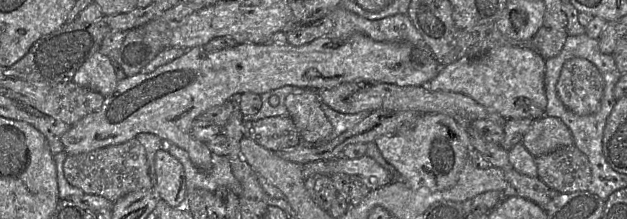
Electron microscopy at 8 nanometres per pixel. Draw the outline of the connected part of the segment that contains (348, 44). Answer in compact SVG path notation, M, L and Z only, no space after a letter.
M360 33L352 34L352 35L348 36L345 39L332 38L332 37L328 37L328 36L323 36L323 37L316 38L313 41L311 41L311 42L309 42L307 44L301 45L301 46L293 46L293 45L289 44L288 42L287 43L278 43L278 42L238 43L236 46L225 48L225 49L221 49L221 50L215 50L215 51L207 51L202 46L197 46L197 47L192 47L192 48L188 49L182 56L180 56L180 57L178 57L178 58L176 58L176 59L174 59L174 60L172 60L172 61L162 65L162 66L159 66L153 72L150 72L150 73L138 73L138 74L135 74L133 76L126 77L125 79L123 79L121 81L118 81L118 84L117 84L115 90L109 96L105 97L105 100L104 100L101 108L98 111L95 111L95 112L92 112L92 113L88 114L87 116L82 118L80 121L78 121L77 123L73 124L70 127L70 129L66 133L64 133L62 135L61 142L62 142L62 145L63 145L63 151L67 155L77 155L77 154L91 152L91 151L94 151L94 150L97 150L97 149L100 149L100 148L104 148L104 147L108 147L108 146L112 146L112 145L122 144L122 143L124 143L124 142L126 142L128 140L131 140L132 138L135 138L138 134L141 134L141 133L153 133L153 134L159 136L167 144L167 145L165 145L161 149L166 149L166 146L168 146L170 144L175 144L175 145L185 149L188 152L191 161L193 162L193 164L196 167L198 167L201 170L208 171L212 167L212 152L209 150L209 148L207 147L206 143L197 140L192 135L193 122L198 117L200 117L209 108L217 106L217 105L220 105L220 104L223 104L227 100L233 100L234 103L237 103L239 96L235 96L235 95L241 95L242 93L245 93L245 92L253 92L253 93L257 93L257 94L261 95L261 94L263 94L265 92L268 92L268 91L271 91L271 90L283 87L283 86L288 86L288 85L302 87L302 88L314 89L317 92L319 92L319 91L322 91L322 90L325 90L325 89L334 88L334 87L336 87L336 86L338 86L338 85L340 85L342 83L345 83L345 82L359 82L359 81L374 81L374 82L396 84L396 85L399 85L399 86L420 86L420 85L427 85L433 78L435 78L437 76L438 73L439 73L439 63L437 62L437 60L434 57L432 57L429 54L429 52L419 51L418 53L414 53L413 52L413 48L412 48L412 46L409 43L406 43L406 42L377 42L377 41L372 40L368 36L360 34Z

